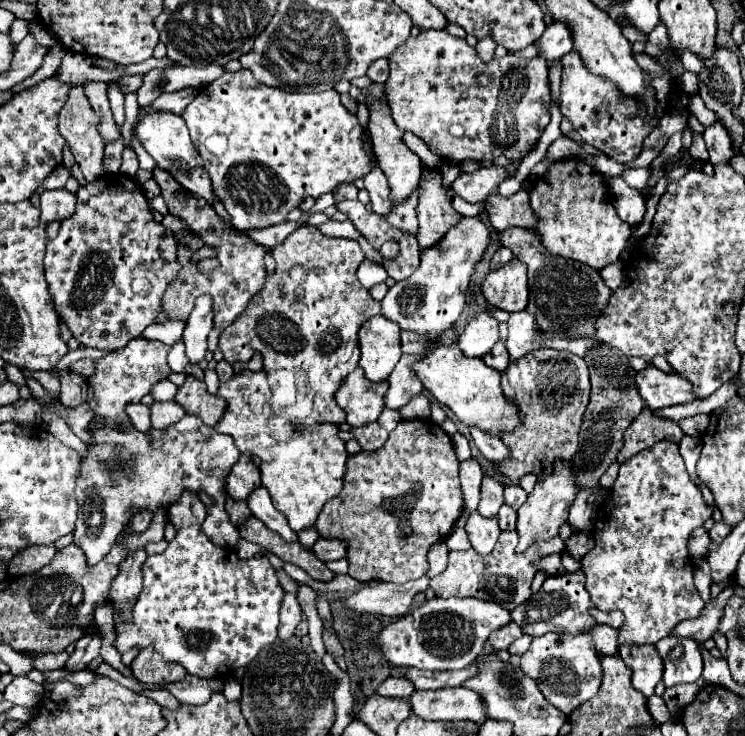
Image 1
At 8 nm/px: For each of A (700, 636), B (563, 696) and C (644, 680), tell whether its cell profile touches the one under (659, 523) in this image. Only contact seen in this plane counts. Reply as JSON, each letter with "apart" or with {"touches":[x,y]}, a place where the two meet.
{"A":{"touches":[688,619]},"B":"apart","C":{"touches":[635,644]}}

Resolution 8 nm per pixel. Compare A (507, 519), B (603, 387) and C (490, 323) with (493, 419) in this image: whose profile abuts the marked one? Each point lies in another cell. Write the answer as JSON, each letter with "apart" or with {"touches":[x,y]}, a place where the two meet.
{"A":"apart","B":"apart","C":{"touches":[463,353]}}

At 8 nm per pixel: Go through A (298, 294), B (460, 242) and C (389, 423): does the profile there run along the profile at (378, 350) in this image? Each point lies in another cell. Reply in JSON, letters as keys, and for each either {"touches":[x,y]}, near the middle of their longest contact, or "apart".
{"A":{"touches":[357,335]},"B":{"touches":[392,320]},"C":"apart"}

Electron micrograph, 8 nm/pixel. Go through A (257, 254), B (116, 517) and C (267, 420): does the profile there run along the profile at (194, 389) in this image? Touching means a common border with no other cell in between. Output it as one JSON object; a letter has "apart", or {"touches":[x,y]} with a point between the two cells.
{"A":"apart","B":{"touches":[200,419]},"C":{"touches":[226,408]}}

